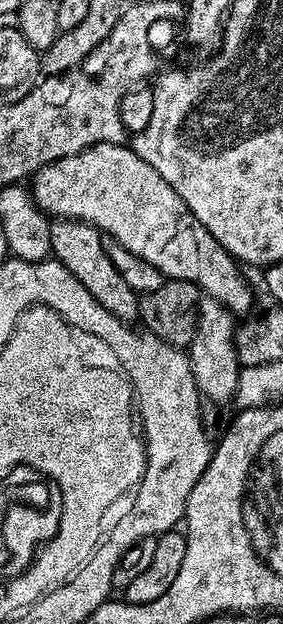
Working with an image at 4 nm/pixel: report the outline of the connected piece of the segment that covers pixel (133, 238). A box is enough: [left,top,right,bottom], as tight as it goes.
[33,143,247,313]

